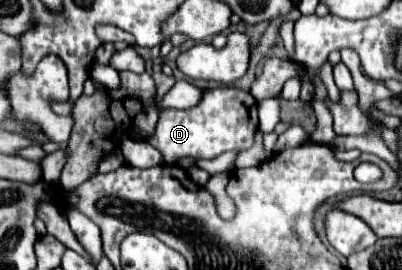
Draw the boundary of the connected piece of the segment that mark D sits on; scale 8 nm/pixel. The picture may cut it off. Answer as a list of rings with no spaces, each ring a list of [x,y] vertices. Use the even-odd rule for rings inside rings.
[[[217,86],[207,90],[201,104],[195,108],[161,110],[157,132],[153,138],[149,138],[149,144],[155,146],[169,164],[177,164],[177,160],[183,156],[211,160],[227,150],[247,150],[253,146],[253,136],[257,130],[255,112],[257,102],[249,92],[243,92],[237,86]]]

